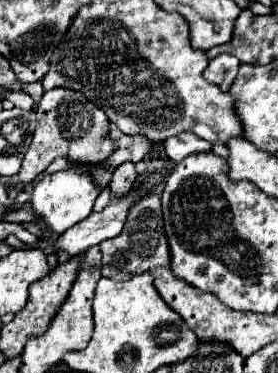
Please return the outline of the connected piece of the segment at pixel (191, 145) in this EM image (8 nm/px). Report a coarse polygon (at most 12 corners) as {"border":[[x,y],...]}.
{"border":[[190,132],[170,136],[164,152],[172,162],[210,152],[212,144]]}

